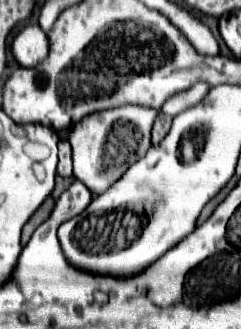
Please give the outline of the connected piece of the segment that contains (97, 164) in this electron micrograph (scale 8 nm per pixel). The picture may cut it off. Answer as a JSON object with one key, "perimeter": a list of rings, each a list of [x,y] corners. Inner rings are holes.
{"perimeter":[[[125,105],[101,113],[91,113],[71,127],[67,141],[73,151],[73,175],[93,195],[105,193],[137,159],[145,155],[151,141],[151,125],[155,121],[157,111],[147,107]]]}

